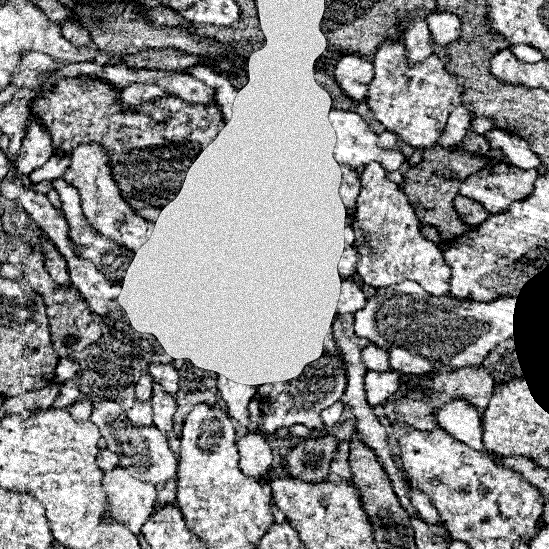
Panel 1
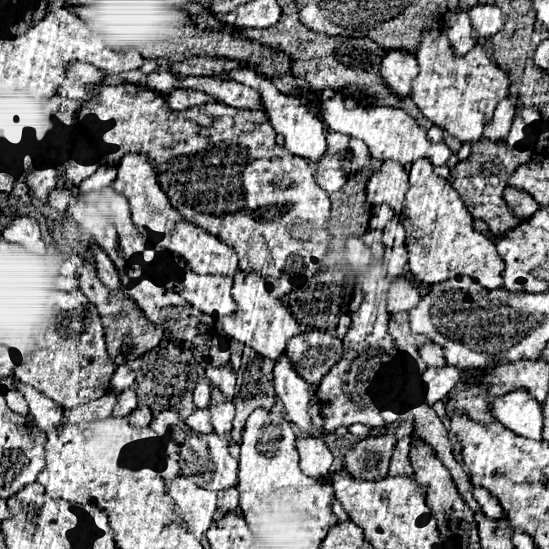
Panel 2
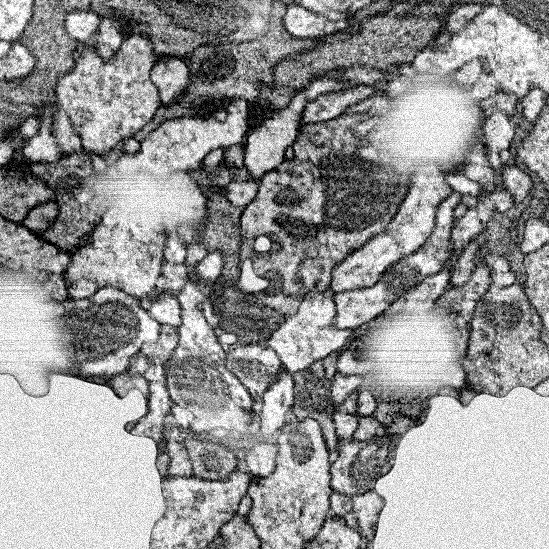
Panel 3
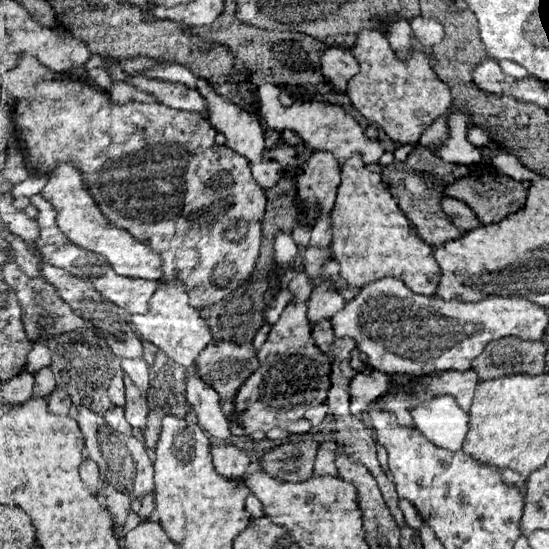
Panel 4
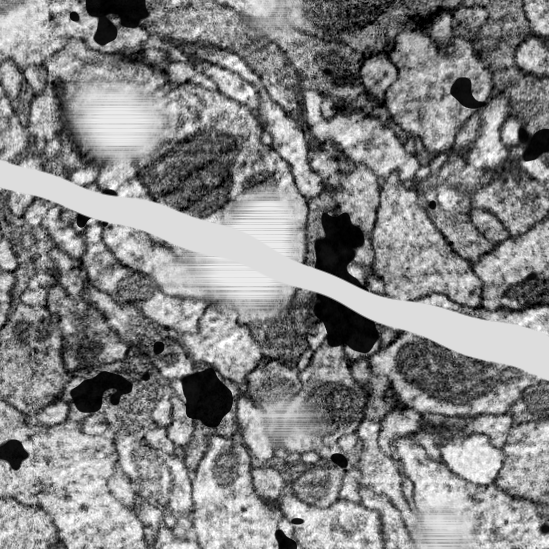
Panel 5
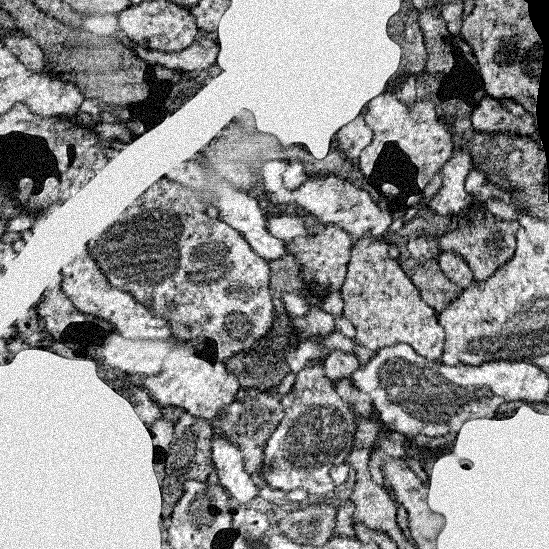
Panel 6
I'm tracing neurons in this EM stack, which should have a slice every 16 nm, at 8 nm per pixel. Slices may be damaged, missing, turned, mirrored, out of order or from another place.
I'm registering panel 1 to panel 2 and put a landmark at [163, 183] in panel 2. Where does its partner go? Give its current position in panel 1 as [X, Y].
[114, 176]

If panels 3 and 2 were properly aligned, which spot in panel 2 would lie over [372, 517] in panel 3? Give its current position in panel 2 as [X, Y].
[195, 513]

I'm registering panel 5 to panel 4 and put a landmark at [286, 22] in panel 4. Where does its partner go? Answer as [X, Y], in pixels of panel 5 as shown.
[328, 32]

